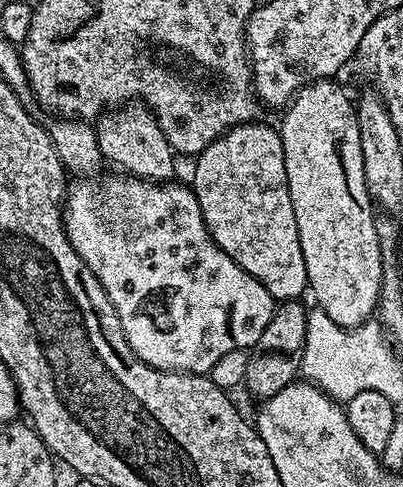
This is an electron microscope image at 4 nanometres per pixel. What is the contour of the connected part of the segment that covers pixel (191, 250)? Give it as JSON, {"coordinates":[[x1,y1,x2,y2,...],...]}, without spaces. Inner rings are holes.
{"coordinates":[[126,172,104,173,99,177,79,176,68,185,63,204,63,227,67,239,73,244,77,256,85,260,85,264,97,276,97,280,105,288,113,308,117,308,117,316,121,320,121,328,125,332,125,340,129,340,129,348,142,362,158,370,178,370,184,374,210,375,213,364,225,356,225,352,234,350,250,351,251,347,261,340,261,332,265,332,269,320,275,311,277,300,261,284,261,280,253,280,241,264,237,264,228,254,221,252,221,248,211,238,207,225,203,219,201,208,197,204,197,196,190,185,178,186,178,181,152,182,146,178,136,178]]}

